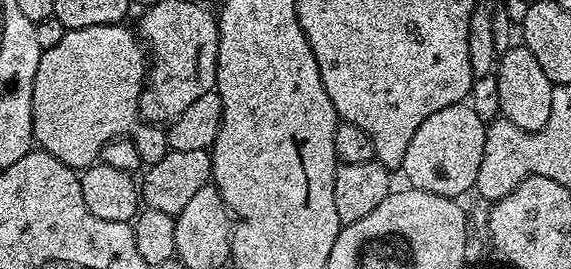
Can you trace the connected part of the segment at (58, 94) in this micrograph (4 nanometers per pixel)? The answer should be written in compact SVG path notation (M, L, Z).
M129 24L101 25L67 29L56 47L42 50L40 67L34 84L34 140L46 152L56 155L69 169L81 171L98 161L100 151L112 139L129 137L146 153L156 159L168 151L166 129L154 123L144 123L138 112L138 96L148 76L148 53L137 32Z

